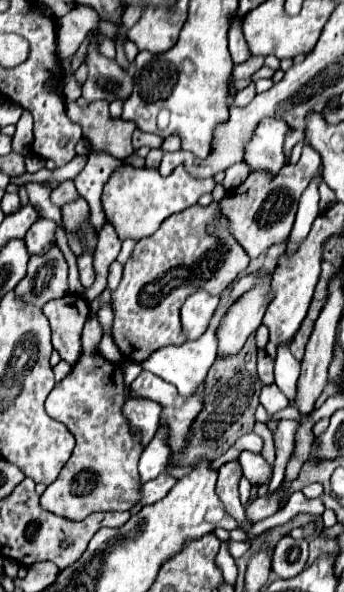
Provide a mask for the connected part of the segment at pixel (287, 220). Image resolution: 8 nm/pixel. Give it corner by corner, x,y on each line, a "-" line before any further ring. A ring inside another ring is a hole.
305,143
301,159
297,165
285,165
277,175
269,177
269,173
257,173
251,171
247,181
233,189
223,201
221,211
231,221
231,231
235,239
243,245
243,249
249,253
249,257
259,257
265,253
271,245
283,243
293,227
297,203
301,193
307,189
307,185
321,173
321,155

